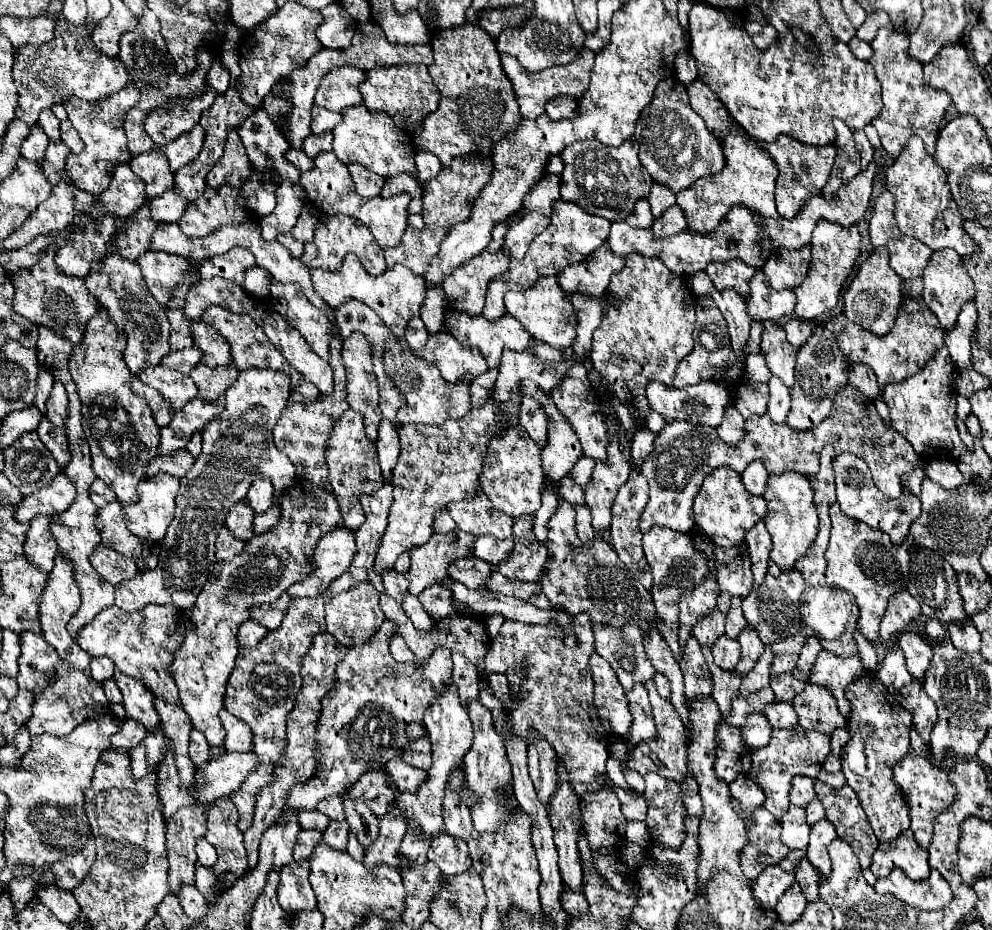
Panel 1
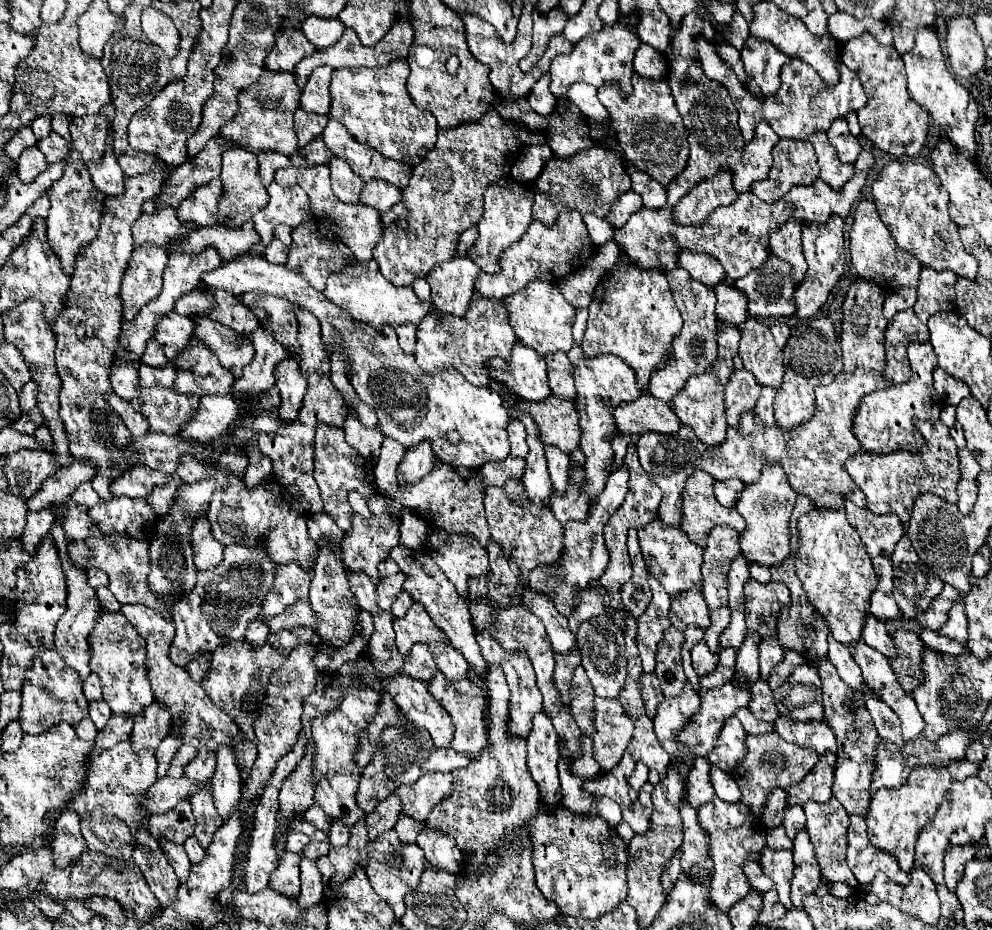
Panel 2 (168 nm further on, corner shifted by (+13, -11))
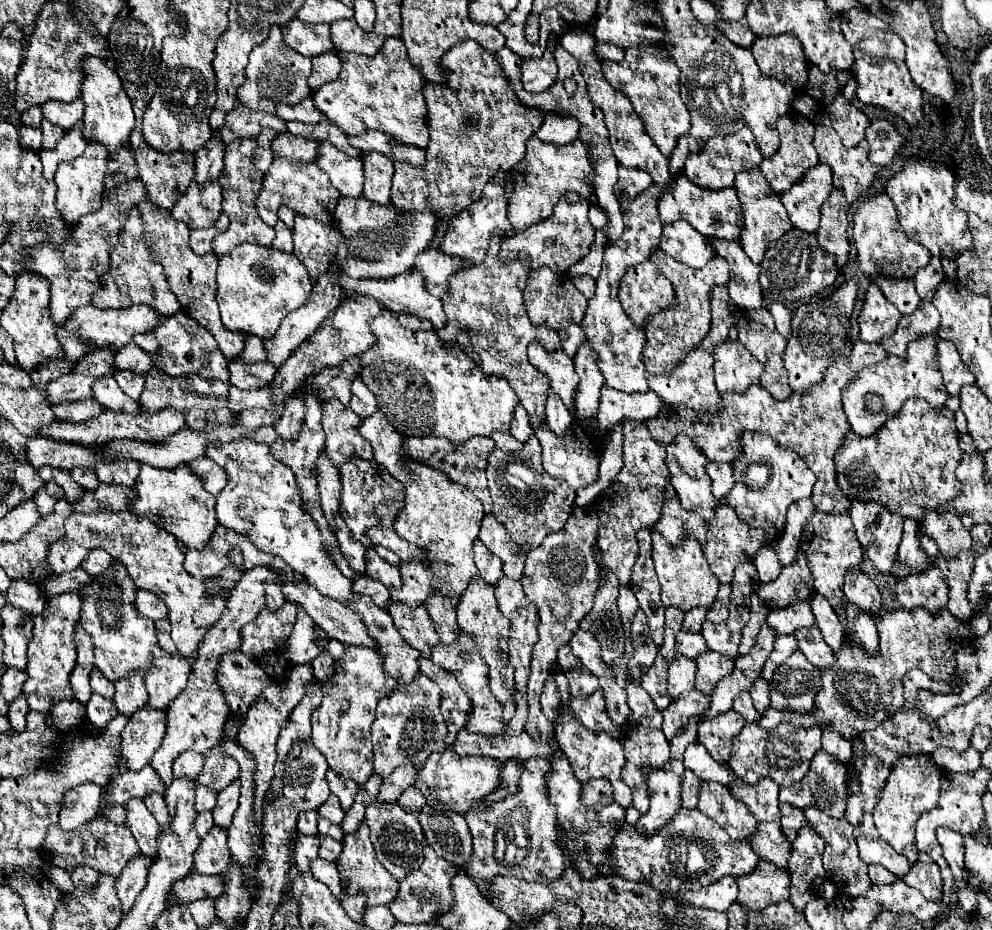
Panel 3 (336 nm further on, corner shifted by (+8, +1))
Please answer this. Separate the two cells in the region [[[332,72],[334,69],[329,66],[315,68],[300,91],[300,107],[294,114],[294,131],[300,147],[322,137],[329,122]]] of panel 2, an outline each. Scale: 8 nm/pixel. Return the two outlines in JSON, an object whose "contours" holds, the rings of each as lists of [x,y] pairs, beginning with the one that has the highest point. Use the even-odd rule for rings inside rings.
{"contours":[[[[317,67],[300,91],[300,108],[305,112],[328,115],[330,112],[330,84],[333,68]]],[[[297,108],[294,114],[294,131],[298,139],[298,146],[306,146],[315,138],[320,138],[329,122],[328,115],[305,112]]]]}

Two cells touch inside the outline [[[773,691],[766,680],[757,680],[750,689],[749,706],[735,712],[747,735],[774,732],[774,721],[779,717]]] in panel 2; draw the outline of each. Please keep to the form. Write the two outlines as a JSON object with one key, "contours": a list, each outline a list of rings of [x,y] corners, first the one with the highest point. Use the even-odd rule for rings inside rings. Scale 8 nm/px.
{"contours":[[[[757,680],[750,689],[749,711],[758,720],[774,723],[780,713],[774,703],[773,691],[766,680]]],[[[748,707],[739,708],[737,712],[735,712],[735,716],[741,721],[741,725],[745,728],[747,735],[774,732],[774,723],[758,720],[753,716],[753,713],[749,711]]]]}

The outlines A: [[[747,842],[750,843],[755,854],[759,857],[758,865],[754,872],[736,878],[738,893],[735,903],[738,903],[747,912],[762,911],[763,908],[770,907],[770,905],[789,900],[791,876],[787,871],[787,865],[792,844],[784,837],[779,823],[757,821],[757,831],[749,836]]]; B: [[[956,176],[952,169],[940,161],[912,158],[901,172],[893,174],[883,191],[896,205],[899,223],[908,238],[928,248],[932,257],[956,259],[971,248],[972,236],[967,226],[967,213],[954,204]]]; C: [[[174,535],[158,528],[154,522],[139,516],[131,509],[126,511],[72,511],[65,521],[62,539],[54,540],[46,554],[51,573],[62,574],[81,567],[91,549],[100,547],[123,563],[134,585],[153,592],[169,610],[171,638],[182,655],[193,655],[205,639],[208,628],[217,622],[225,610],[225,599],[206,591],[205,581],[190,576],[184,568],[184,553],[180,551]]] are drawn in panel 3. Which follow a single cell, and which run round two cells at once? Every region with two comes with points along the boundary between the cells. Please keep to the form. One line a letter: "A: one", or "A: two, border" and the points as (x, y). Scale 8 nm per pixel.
A: two, border (759, 857), (761, 856), (786, 869)
B: one
C: one

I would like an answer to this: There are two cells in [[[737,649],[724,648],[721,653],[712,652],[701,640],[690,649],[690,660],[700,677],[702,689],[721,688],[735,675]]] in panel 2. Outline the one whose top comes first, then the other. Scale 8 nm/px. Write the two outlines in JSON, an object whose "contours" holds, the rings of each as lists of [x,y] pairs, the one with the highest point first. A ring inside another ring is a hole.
{"contours":[[[[701,640],[690,649],[690,660],[698,676],[707,676],[718,665],[718,653],[712,652],[707,643]]],[[[724,648],[718,653],[718,665],[714,672],[701,676],[702,689],[721,688],[723,684],[731,682],[735,675],[737,649]]]]}

